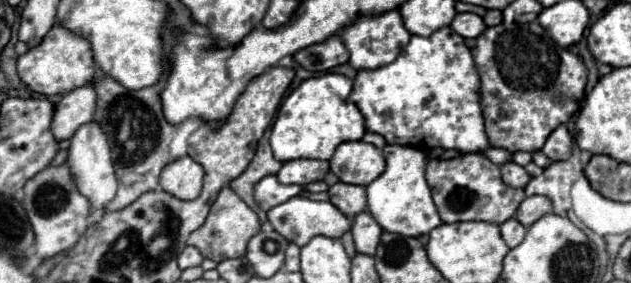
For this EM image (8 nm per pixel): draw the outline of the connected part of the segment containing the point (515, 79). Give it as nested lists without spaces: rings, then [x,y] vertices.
[[[539,23],[509,31],[503,25],[487,27],[471,51],[481,79],[481,109],[485,133],[493,147],[537,151],[549,133],[579,111],[585,97],[587,67],[571,51],[559,47]]]

